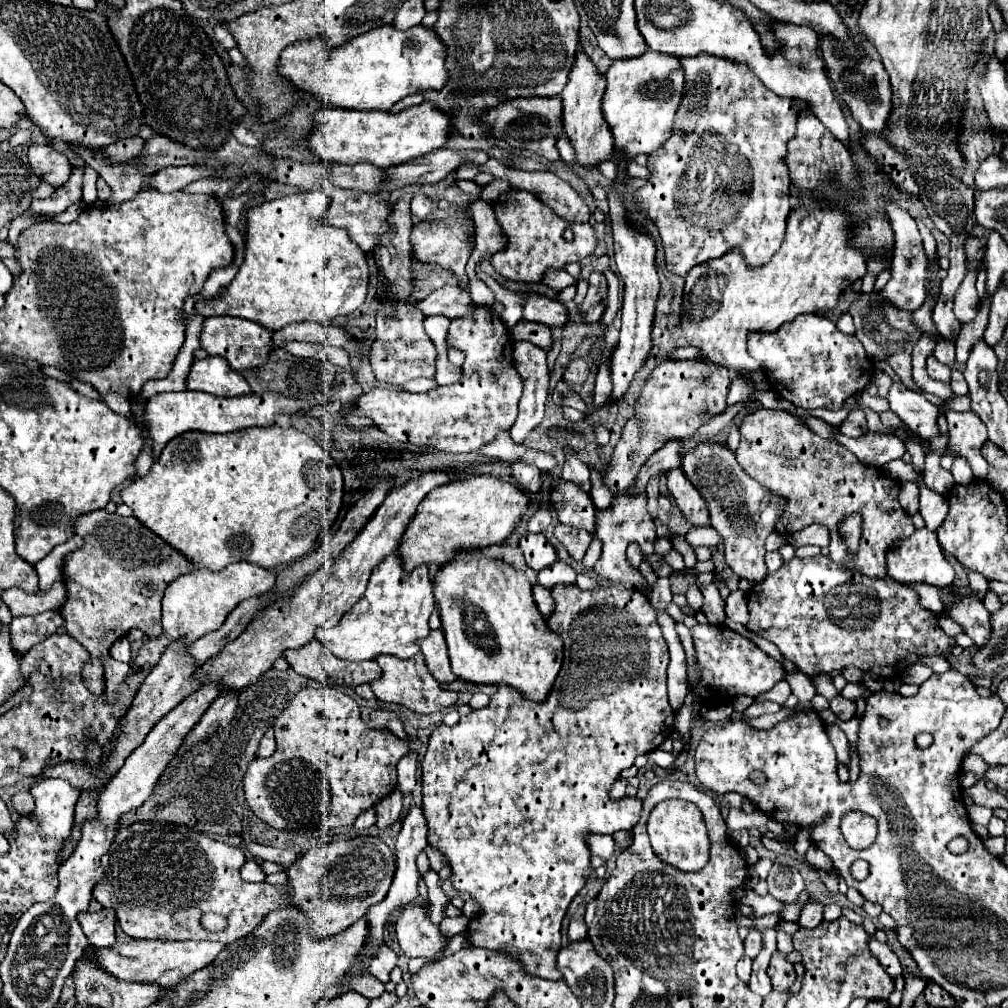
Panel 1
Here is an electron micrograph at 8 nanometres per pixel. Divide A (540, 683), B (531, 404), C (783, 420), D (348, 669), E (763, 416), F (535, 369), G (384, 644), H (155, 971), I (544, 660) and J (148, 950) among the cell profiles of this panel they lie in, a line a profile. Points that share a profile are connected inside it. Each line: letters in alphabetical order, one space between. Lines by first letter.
A I
B F
C E
D
G
H J

